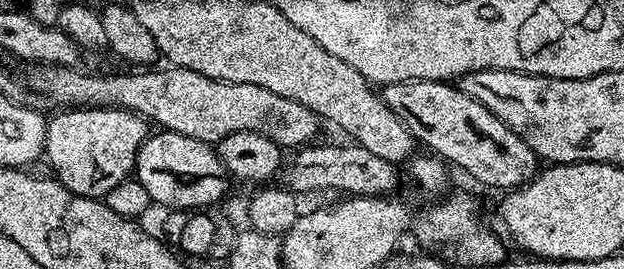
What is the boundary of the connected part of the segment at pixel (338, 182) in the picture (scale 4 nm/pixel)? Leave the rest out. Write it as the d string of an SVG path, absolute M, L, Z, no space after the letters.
M311 144L300 149L295 158L295 163L291 167L288 165L286 185L290 187L296 195L311 194L314 190L340 190L343 196L358 196L360 198L378 198L380 196L391 196L396 193L399 186L400 167L389 160L381 160L381 156L373 156L369 148L346 144L347 146L319 146Z

